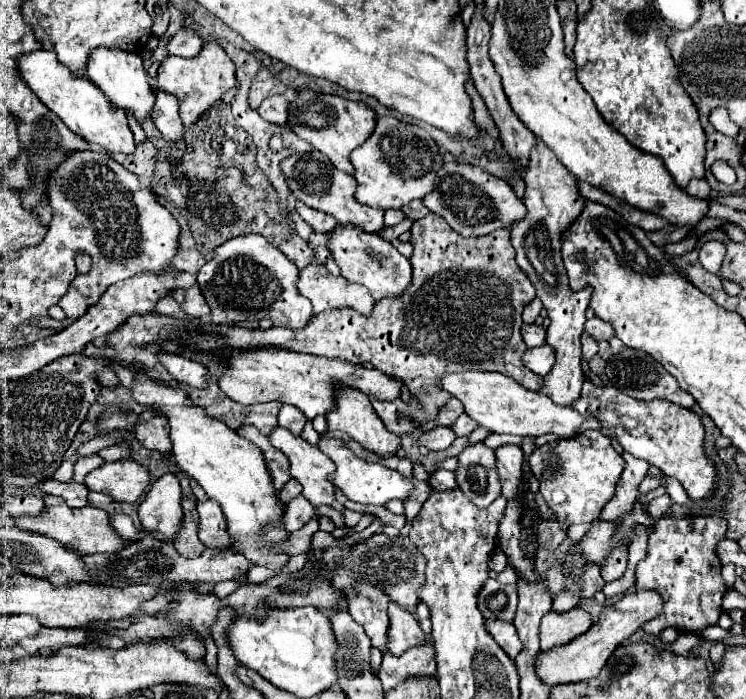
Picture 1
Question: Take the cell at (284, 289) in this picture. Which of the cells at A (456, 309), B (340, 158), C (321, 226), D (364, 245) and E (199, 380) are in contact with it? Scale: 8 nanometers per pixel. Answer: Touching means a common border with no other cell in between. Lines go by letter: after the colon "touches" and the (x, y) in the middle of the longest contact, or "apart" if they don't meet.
A: touches (295, 327)
B: apart
C: apart
D: apart
E: apart

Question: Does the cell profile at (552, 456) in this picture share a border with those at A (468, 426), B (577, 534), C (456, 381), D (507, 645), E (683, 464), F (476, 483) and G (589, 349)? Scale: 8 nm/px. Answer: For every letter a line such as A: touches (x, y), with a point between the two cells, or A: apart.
A: apart
B: touches (580, 523)
C: touches (567, 438)
D: apart
E: touches (604, 435)
F: apart
G: apart

